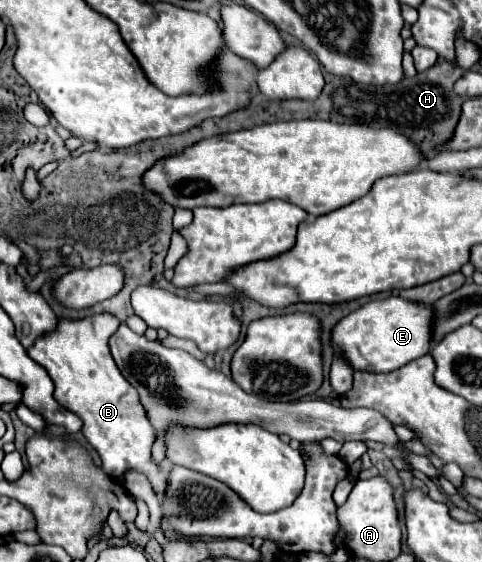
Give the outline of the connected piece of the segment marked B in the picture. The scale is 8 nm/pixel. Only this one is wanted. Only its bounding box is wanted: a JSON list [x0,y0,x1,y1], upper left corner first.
[28,313,166,495]

